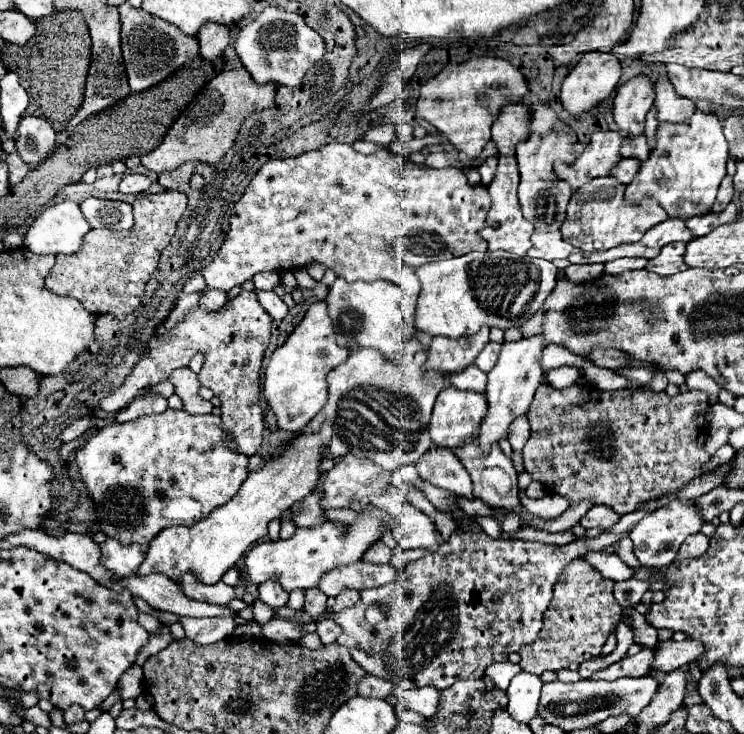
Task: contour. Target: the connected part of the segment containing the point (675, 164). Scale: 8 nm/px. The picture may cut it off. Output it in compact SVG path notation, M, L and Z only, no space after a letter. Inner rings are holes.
M696 111L682 123L660 123L656 145L650 157L642 161L638 175L626 187L626 203L638 203L644 197L654 197L670 217L688 219L710 211L720 181L726 175L728 141L722 133L722 119L716 113Z

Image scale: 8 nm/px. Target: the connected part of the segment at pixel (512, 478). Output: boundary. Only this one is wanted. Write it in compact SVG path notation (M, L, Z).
M472 437L472 441L466 441L464 445L452 449L452 453L466 467L466 471L470 473L472 483L474 483L474 495L478 499L482 499L484 503L488 503L494 509L502 507L502 509L512 511L512 509L520 507L517 471L514 469L514 465L512 465L512 461L500 451L498 443L492 445L490 453L482 453L480 445L476 445L476 437Z

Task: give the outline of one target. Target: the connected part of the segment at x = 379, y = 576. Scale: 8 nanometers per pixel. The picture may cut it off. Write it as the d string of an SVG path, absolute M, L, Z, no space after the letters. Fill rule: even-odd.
M356 561L352 565L342 565L338 569L330 569L320 577L318 589L326 593L328 597L336 597L338 593L346 589L368 589L368 587L380 587L396 579L396 571L392 565L370 565L364 561Z

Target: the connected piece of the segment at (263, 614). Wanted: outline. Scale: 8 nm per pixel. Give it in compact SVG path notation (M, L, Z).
M256 599L256 601L254 601L252 609L254 609L254 621L258 621L260 625L268 623L268 621L274 617L274 609L272 609L272 607L268 607L268 605L264 605L260 599Z

